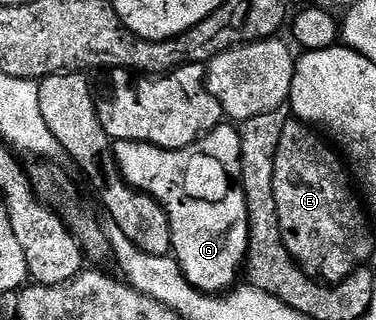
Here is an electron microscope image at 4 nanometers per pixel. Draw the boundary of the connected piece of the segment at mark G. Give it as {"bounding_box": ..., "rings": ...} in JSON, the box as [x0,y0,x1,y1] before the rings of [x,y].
{"bounding_box":[113,126,249,295],"rings":[[[236,126],[216,127],[197,142],[178,151],[164,151],[162,147],[139,141],[116,141],[113,156],[123,177],[136,191],[147,193],[163,205],[171,221],[171,255],[183,269],[189,284],[209,295],[228,292],[238,282],[237,274],[240,271],[242,274],[249,254],[249,206],[241,180],[240,130]]]}

